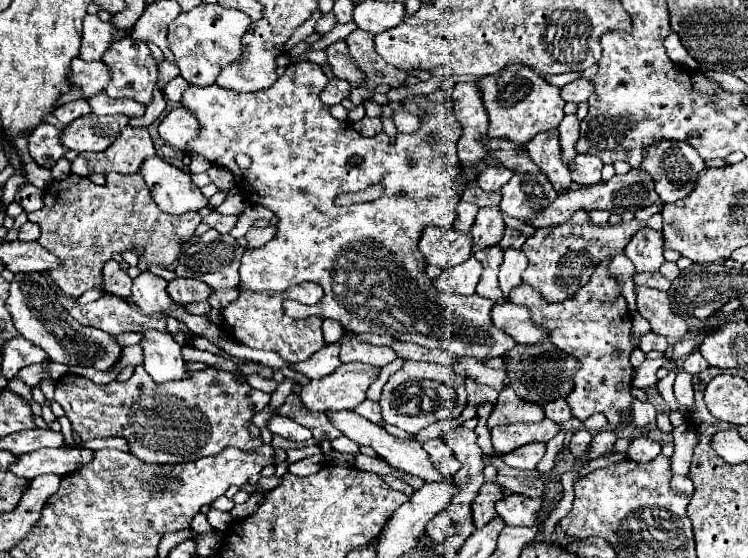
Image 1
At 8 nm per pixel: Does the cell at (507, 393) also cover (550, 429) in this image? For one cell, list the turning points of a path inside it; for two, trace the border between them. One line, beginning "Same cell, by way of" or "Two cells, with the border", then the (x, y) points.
Two cells, with the border (489, 429), (495, 428), (499, 425), (506, 424), (541, 422), (542, 420), (544, 420), (545, 417)

